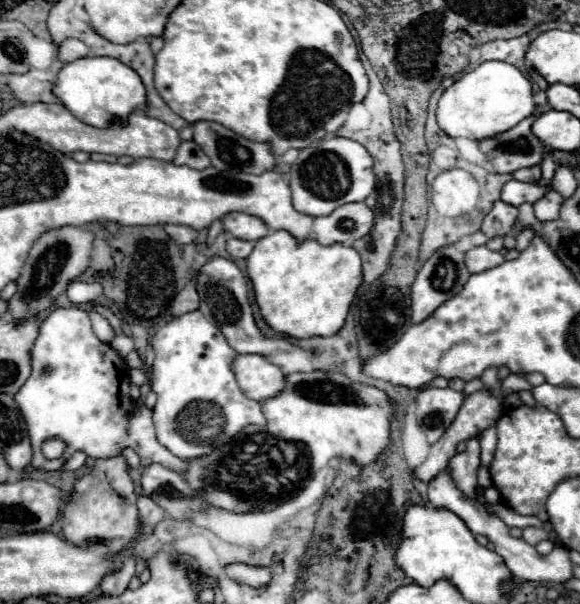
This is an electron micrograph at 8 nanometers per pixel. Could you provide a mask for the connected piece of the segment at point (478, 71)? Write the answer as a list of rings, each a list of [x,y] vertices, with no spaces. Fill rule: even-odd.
[[[483,62],[475,70],[465,72],[439,98],[437,124],[451,138],[485,140],[511,130],[533,114],[535,102],[531,82],[507,62]]]

